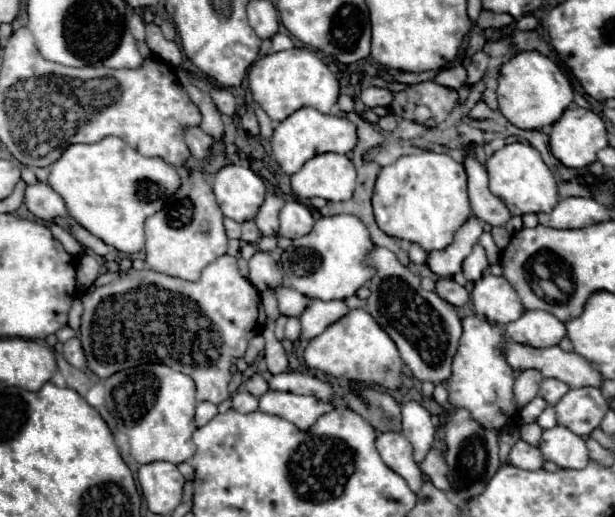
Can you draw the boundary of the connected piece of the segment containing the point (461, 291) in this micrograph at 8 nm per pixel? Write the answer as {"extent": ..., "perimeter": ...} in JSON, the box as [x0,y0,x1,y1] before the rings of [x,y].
{"extent":[436,278,470,306],"perimeter":[[[440,278],[436,282],[436,294],[446,302],[450,302],[452,306],[464,306],[470,300],[470,294],[466,292],[466,288],[456,284],[452,278]]]}

